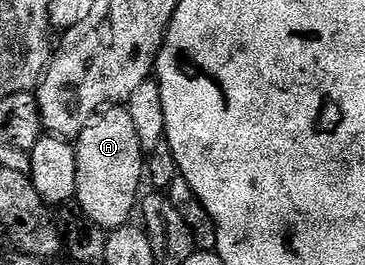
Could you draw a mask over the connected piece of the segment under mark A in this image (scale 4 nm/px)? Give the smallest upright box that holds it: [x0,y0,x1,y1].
[74,109,148,232]

